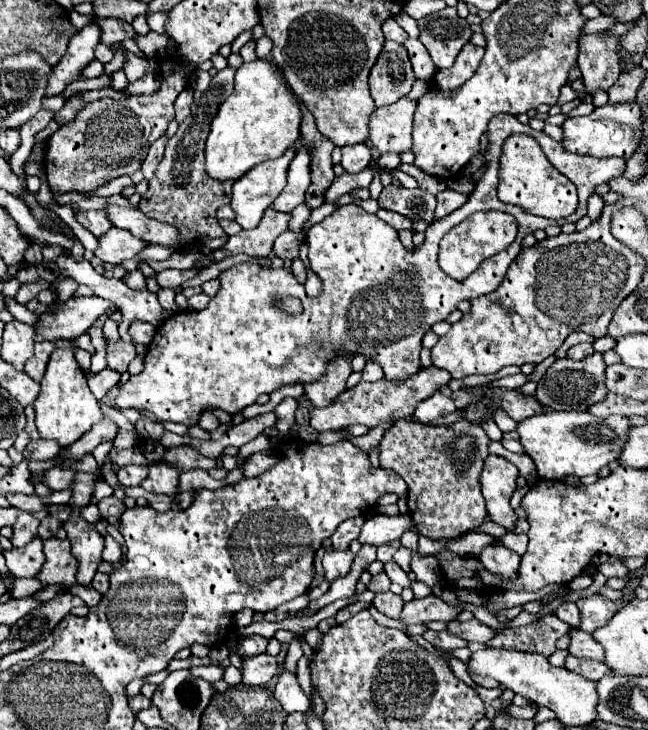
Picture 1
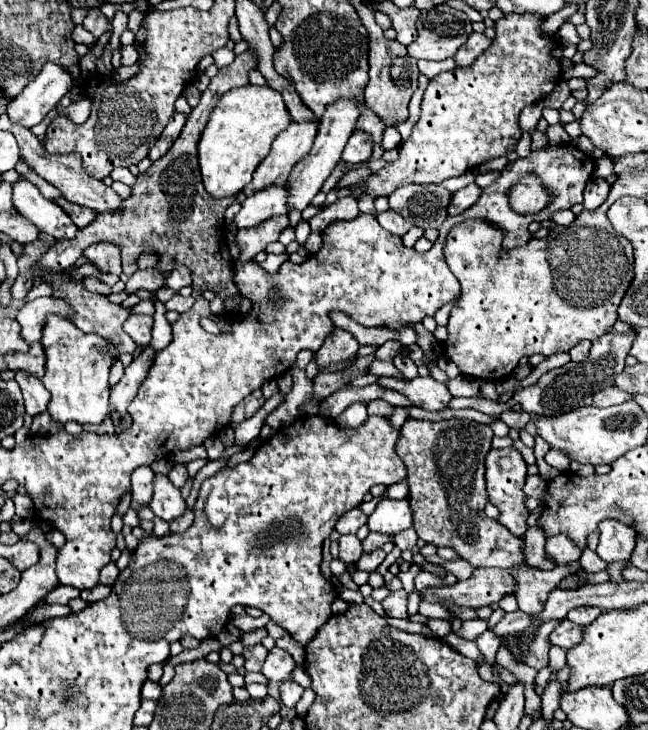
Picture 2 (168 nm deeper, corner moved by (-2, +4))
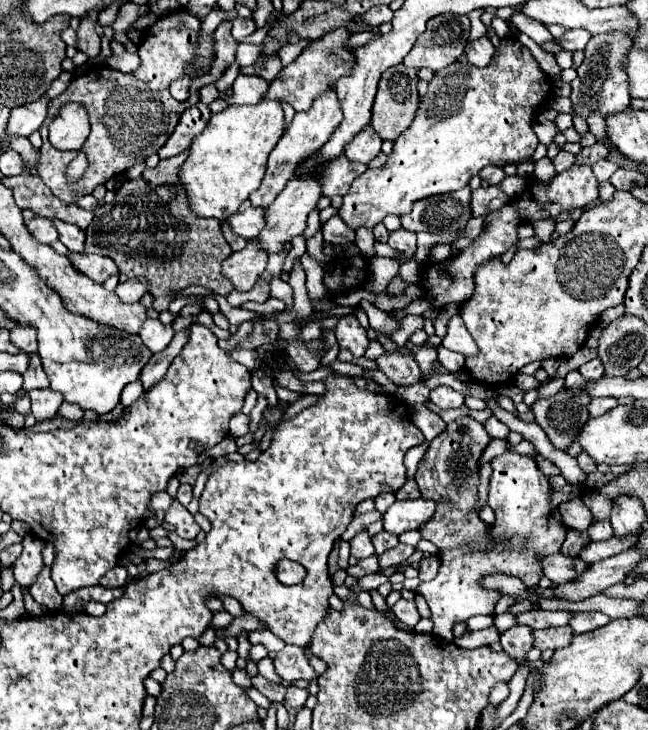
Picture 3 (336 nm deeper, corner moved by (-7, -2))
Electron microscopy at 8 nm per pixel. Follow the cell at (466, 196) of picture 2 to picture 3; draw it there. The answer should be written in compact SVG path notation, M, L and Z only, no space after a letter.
M489 185L489 187L479 187L473 191L473 199L471 199L471 207L473 207L473 217L485 217L491 211L499 211L499 207L503 207L503 203L507 203L509 197L501 191L499 185Z

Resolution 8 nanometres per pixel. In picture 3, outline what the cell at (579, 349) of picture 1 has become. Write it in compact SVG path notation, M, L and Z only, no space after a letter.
M593 359L593 361L585 363L585 365L581 365L579 367L579 373L583 377L587 377L587 379L601 379L605 375L605 369L603 369L601 359Z

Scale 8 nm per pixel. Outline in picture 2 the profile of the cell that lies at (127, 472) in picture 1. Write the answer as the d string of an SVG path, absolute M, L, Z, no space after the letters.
M138 467L132 473L132 507L134 509L150 503L150 499L152 499L152 479L154 479L154 473L152 473L150 467Z

